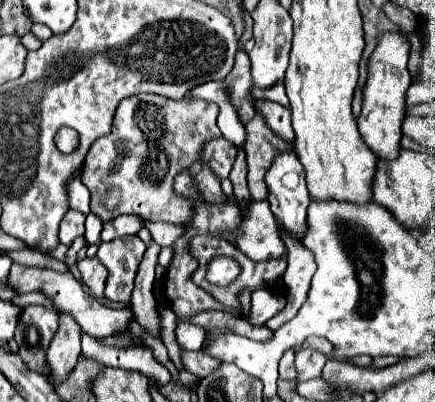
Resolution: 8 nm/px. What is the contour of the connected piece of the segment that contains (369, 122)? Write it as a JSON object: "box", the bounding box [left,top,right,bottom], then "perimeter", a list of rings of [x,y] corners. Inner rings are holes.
{"box":[357,33,411,161],"perimeter":[[[385,33],[379,39],[373,57],[369,59],[367,83],[363,89],[363,109],[357,117],[357,129],[365,145],[377,155],[377,159],[393,161],[401,151],[401,123],[405,119],[405,93],[411,85],[407,71],[409,43],[401,33]]]}

